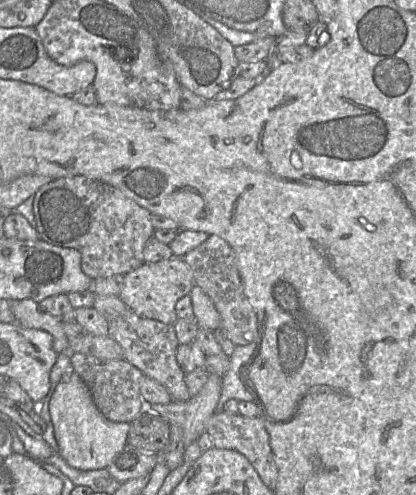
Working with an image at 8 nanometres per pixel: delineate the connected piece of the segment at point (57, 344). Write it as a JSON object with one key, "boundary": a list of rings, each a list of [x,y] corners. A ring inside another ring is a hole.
{"boundary":[[[32,299],[10,300],[10,307],[19,325],[50,333],[53,337],[53,349],[57,354],[71,353],[62,320],[44,312],[39,303]]]}

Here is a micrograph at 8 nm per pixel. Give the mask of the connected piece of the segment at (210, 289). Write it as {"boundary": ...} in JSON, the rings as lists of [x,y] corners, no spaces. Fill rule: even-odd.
{"boundary":[[[210,235],[206,241],[182,257],[193,272],[194,283],[210,297],[221,317],[221,331],[237,346],[256,342],[258,338],[257,315],[245,292],[235,252],[227,241]]]}

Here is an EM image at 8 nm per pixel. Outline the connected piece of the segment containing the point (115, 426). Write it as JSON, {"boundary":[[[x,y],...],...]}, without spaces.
{"boundary":[[[76,372],[58,383],[50,399],[49,411],[58,453],[71,467],[80,470],[106,468],[128,444],[130,423],[107,419],[94,403],[88,386]]]}

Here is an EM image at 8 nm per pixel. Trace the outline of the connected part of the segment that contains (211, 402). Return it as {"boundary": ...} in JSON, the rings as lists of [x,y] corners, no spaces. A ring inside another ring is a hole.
{"boundary":[[[210,373],[207,382],[200,392],[192,396],[187,401],[173,400],[168,404],[151,404],[143,400],[143,411],[149,410],[153,413],[159,413],[166,419],[169,424],[178,425],[183,431],[183,439],[186,447],[193,441],[196,441],[199,436],[205,431],[206,423],[209,417],[214,414],[222,390],[222,377]]]}

